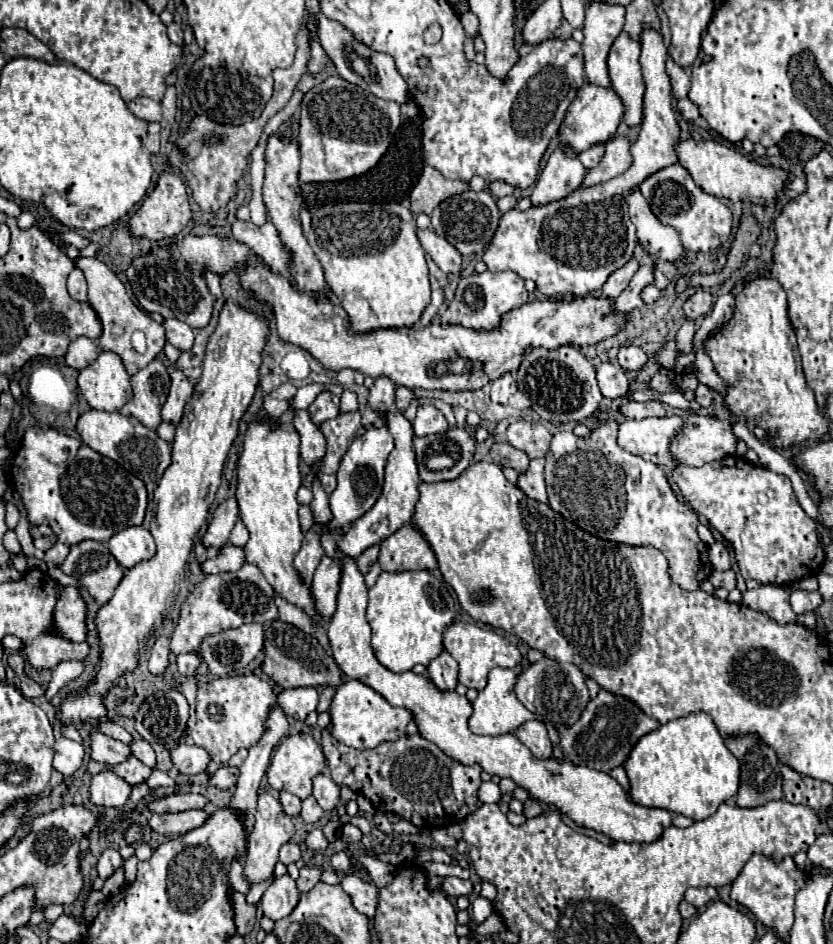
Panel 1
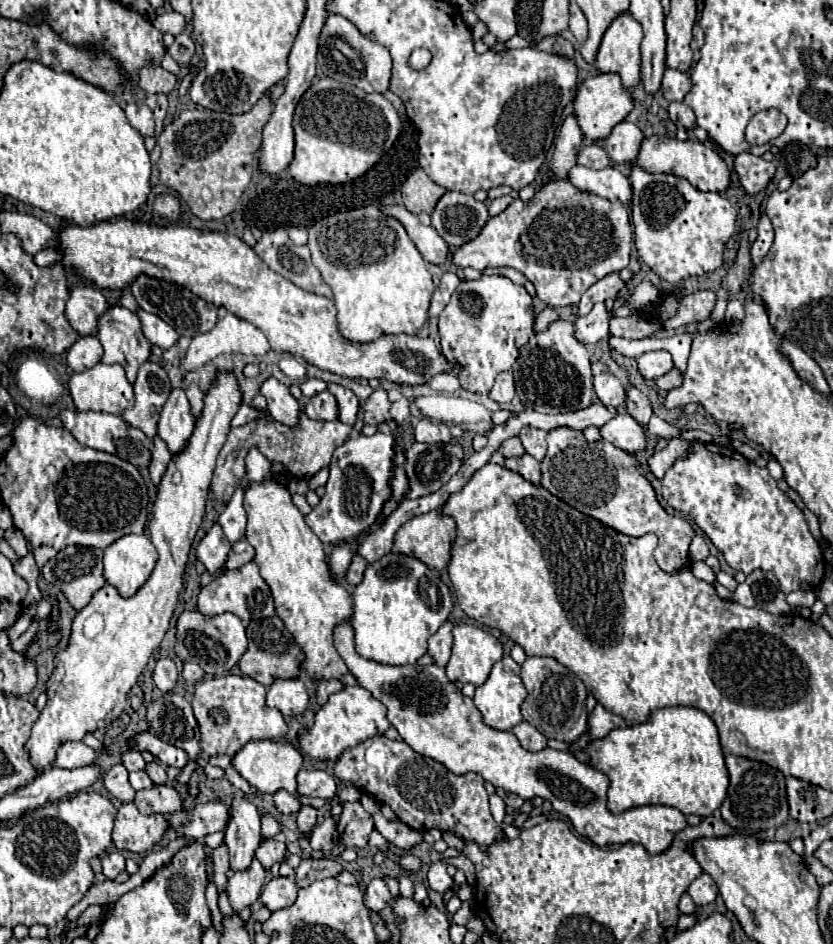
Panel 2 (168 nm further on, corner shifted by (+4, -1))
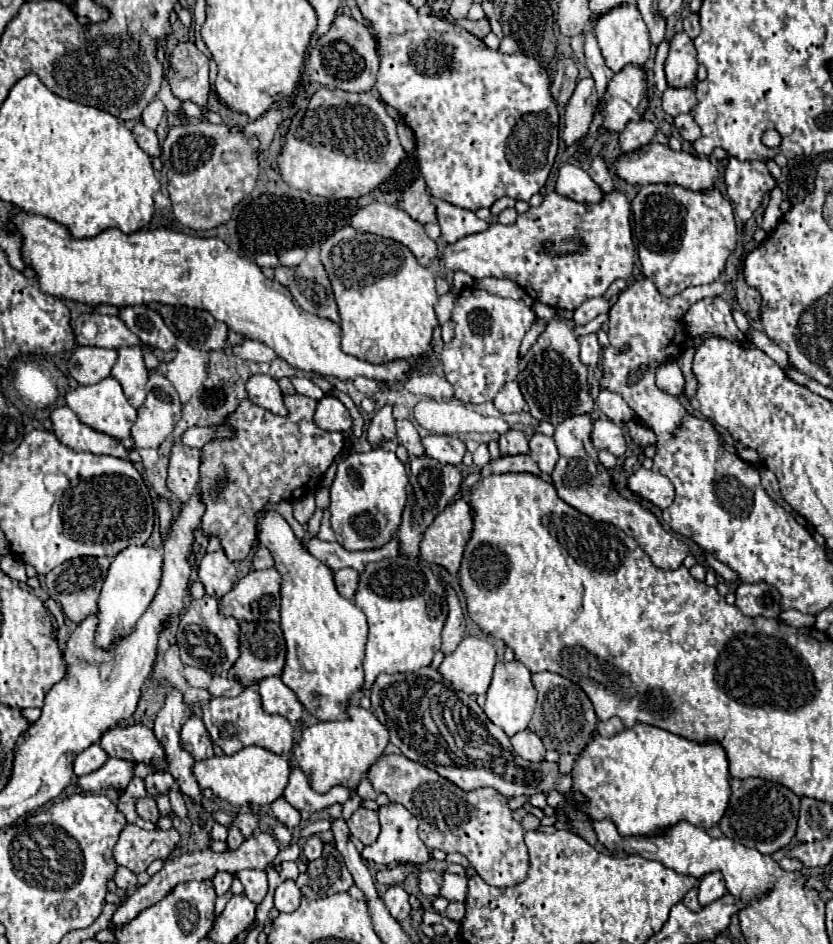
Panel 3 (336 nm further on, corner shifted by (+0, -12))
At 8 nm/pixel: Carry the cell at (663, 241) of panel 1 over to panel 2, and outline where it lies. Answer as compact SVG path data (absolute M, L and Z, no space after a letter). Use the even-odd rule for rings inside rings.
M574 165L568 179L580 189L588 191L600 197L606 197L608 201L620 201L626 209L632 207L632 187L626 175L622 175L614 167L606 167L600 171L594 171L590 167Z

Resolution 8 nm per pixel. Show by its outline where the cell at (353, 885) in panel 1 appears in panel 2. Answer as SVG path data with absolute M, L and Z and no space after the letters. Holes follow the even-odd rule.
M372 879L364 889L364 905L372 913L382 911L390 899L392 899L392 895L390 895L390 891L382 879Z

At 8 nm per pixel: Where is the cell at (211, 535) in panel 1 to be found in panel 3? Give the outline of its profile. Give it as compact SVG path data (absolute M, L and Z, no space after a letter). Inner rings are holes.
M222 550L206 554L198 564L198 582L204 584L204 590L212 598L224 598L234 582L236 582L236 568L224 556Z

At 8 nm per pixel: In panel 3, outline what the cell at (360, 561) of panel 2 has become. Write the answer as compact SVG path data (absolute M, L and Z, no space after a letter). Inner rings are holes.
M342 568L334 574L334 584L346 600L354 600L354 592L358 588L358 572L352 568Z

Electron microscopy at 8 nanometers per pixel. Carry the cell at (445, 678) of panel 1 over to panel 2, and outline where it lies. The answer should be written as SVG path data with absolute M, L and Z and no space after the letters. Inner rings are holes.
M444 623L430 639L428 639L428 653L432 655L438 667L446 667L452 649L452 623Z

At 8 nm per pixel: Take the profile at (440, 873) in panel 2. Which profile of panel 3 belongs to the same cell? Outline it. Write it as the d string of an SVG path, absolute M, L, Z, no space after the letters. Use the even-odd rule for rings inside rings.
M434 870L418 872L418 888L422 890L422 894L438 896L440 894L440 886L442 886L442 878L440 878L438 872L434 872Z

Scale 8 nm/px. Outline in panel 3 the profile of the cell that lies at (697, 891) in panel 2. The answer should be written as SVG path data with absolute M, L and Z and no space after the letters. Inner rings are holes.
M710 872L710 874L704 874L700 878L698 900L700 900L702 906L708 906L708 904L716 902L724 894L726 894L726 886L724 886L724 878L722 878L720 872Z

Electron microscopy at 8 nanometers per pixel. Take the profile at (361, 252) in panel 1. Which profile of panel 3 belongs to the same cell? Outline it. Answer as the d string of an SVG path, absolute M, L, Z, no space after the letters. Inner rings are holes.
M346 226L322 244L320 258L340 310L342 350L346 354L372 364L386 364L428 352L432 332L438 326L434 312L438 294L432 272L420 266L408 248L382 236L358 234Z

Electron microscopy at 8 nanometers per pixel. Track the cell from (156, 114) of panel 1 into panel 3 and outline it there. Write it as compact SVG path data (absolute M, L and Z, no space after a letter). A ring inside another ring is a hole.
M136 122L134 126L134 136L136 136L136 142L138 146L152 158L152 156L160 156L160 144L158 144L158 136L154 130L146 128L142 122Z

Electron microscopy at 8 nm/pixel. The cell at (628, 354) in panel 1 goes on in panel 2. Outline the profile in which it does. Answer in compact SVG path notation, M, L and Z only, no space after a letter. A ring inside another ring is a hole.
M668 351L644 353L636 359L636 363L638 363L638 371L642 373L644 379L656 379L660 375L666 375L674 367L672 355Z

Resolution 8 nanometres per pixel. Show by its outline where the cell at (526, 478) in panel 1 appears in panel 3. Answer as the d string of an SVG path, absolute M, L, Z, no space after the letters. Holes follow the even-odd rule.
M530 454L500 456L496 460L490 460L488 468L490 468L492 474L504 474L504 472L532 472L532 474L540 474L540 468L530 458Z

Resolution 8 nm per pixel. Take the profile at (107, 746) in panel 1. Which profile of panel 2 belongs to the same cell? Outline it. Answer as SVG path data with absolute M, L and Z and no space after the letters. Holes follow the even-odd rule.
M128 749L120 755L120 763L128 769L128 771L138 771L138 769L144 769L144 759L142 755L136 751L136 749Z

